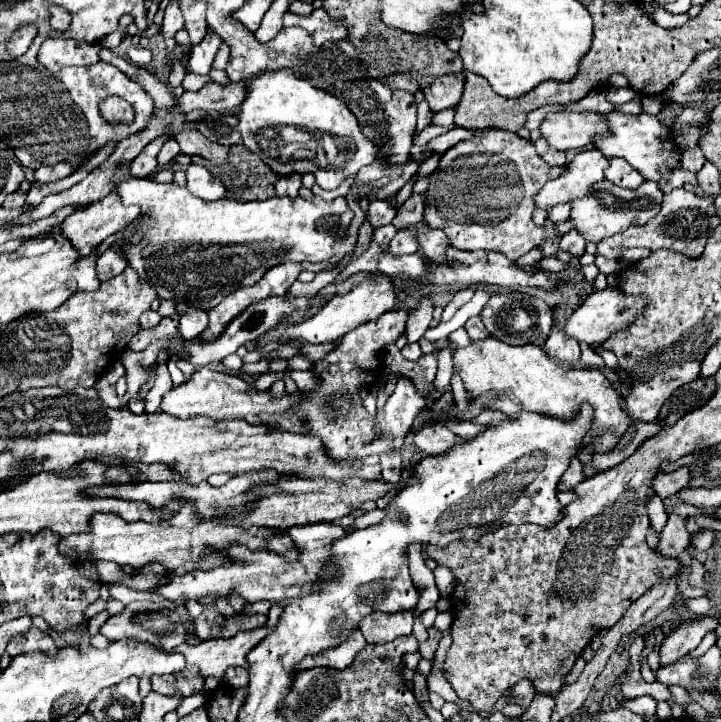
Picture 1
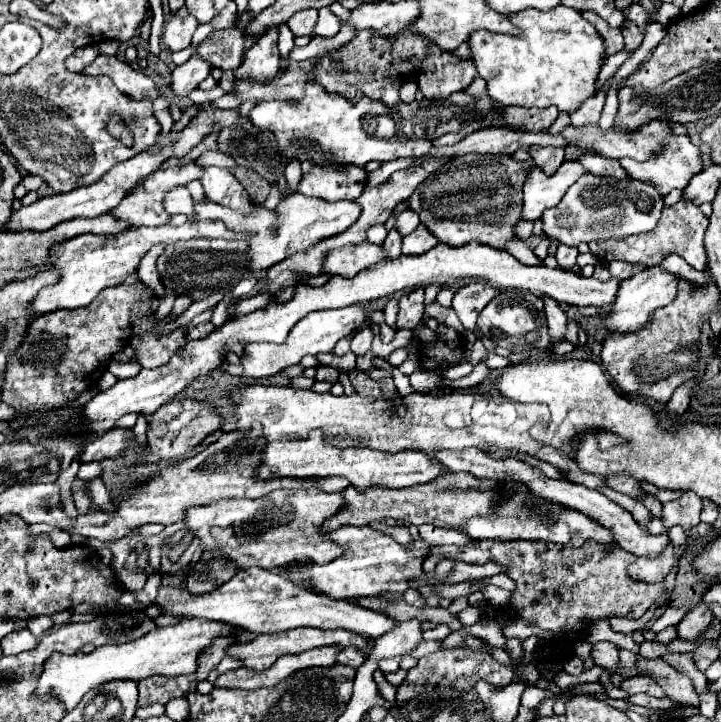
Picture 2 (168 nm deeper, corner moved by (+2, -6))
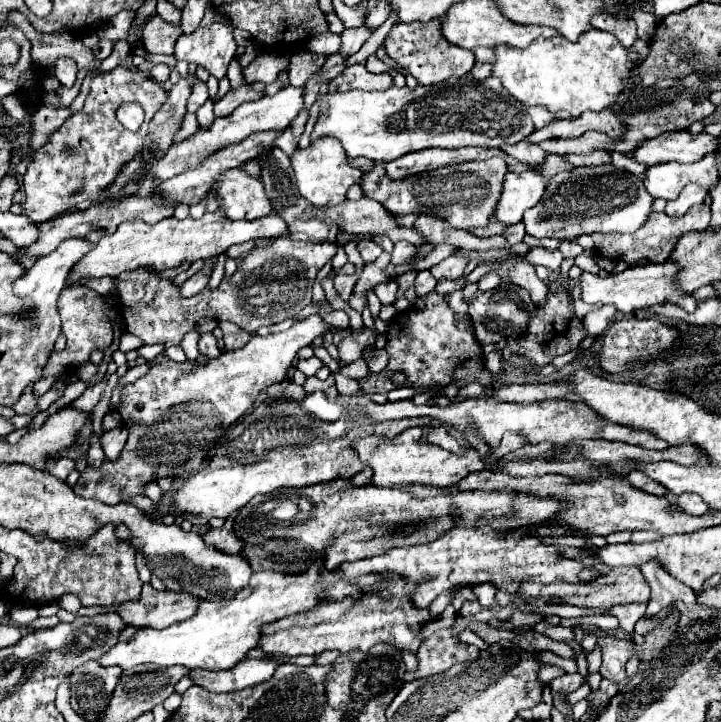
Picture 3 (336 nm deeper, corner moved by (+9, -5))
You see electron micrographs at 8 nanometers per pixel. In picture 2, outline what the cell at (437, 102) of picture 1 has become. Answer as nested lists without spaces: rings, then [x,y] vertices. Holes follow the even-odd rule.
[[[427,40],[427,56],[417,76],[419,90],[427,100],[447,100],[453,92],[465,90],[477,76],[477,68],[471,58],[459,58],[453,52],[439,48]]]

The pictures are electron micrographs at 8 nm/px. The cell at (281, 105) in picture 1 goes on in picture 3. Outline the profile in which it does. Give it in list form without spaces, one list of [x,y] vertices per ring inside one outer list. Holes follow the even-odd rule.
[[[472,75],[464,77],[450,77],[448,81],[440,85],[418,85],[416,89],[408,87],[390,87],[384,91],[346,91],[346,93],[324,93],[318,95],[318,119],[314,125],[314,131],[310,135],[312,141],[320,137],[336,137],[342,147],[346,149],[346,155],[350,159],[354,157],[368,157],[376,163],[388,163],[394,161],[406,153],[428,149],[428,147],[440,147],[440,149],[458,149],[466,145],[486,145],[486,147],[500,147],[502,143],[520,143],[524,141],[532,131],[532,119],[526,113],[526,105],[518,103],[514,97],[508,97],[500,81],[494,77],[488,77],[486,81],[474,81]]]

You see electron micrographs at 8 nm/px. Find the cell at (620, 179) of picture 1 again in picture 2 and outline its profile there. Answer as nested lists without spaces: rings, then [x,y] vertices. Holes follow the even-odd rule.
[[[587,152],[579,158],[583,168],[595,176],[625,176],[625,168],[621,168],[619,160],[609,160],[597,152]]]

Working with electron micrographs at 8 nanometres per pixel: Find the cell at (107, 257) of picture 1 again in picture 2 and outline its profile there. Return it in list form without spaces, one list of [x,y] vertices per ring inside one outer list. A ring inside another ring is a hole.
[[[173,188],[167,192],[165,196],[165,210],[169,210],[169,214],[187,214],[187,216],[195,216],[195,202],[189,194],[187,188]]]

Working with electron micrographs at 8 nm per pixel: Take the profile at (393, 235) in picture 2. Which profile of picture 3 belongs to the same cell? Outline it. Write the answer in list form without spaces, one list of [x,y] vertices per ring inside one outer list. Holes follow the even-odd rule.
[[[366,237],[366,239],[362,239],[362,241],[358,243],[358,251],[360,251],[364,263],[372,263],[372,261],[376,261],[376,259],[382,255],[384,249]]]

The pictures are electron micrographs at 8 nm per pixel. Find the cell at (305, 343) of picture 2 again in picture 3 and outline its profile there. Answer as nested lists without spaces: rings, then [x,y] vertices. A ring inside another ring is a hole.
[[[316,313],[294,323],[288,331],[268,337],[254,335],[242,349],[224,351],[206,365],[198,365],[196,361],[164,361],[152,367],[142,379],[122,389],[124,401],[118,411],[130,435],[120,459],[116,463],[104,461],[100,469],[88,467],[74,485],[74,493],[86,499],[98,499],[106,505],[116,505],[122,493],[144,493],[144,483],[156,477],[188,475],[196,471],[206,457],[208,445],[220,439],[226,427],[252,407],[264,387],[282,381],[298,351],[312,345],[314,339],[322,337],[328,329],[330,325]]]

